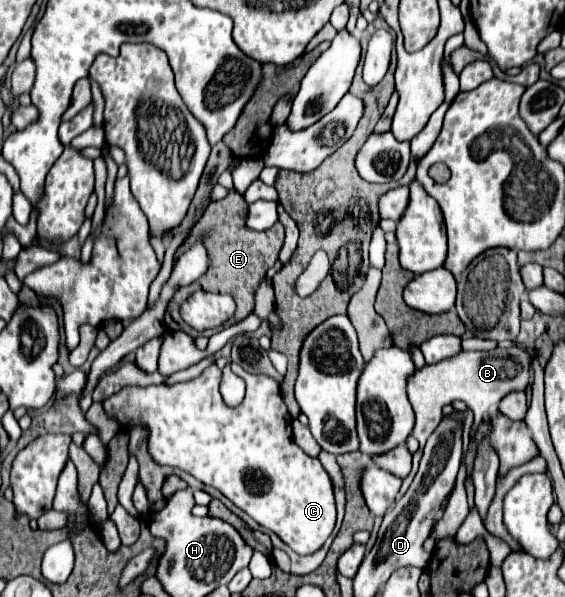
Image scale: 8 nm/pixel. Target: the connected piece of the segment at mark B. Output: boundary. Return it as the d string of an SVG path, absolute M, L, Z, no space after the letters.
M513 346L513 348L495 348L491 352L461 352L449 360L443 360L439 364L417 370L407 382L407 394L409 394L409 400L413 404L415 418L417 418L413 436L423 446L443 416L441 408L445 404L451 404L453 400L463 400L467 404L467 408L471 408L474 414L470 431L470 438L472 438L483 416L495 412L497 404L509 392L525 390L531 384L535 358L539 358L537 348L527 350L521 346Z

